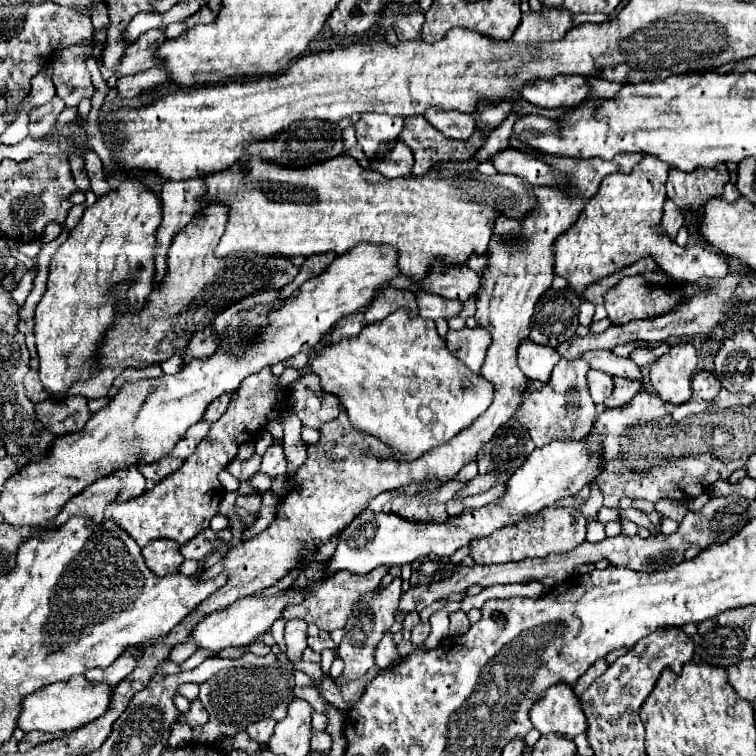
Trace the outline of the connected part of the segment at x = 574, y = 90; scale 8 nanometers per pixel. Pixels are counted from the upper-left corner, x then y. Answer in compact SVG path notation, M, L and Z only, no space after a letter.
M556 76L550 82L534 82L520 94L526 102L540 108L578 106L588 96L588 84L582 76Z

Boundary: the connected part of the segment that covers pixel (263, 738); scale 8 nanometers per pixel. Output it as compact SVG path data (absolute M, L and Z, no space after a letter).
M272 718L258 720L256 724L250 724L250 726L246 728L246 732L248 732L248 736L250 736L252 740L256 740L256 742L262 744L262 746L266 746L266 742L270 740L270 734L272 734L272 730L274 730L274 724L276 724L276 720L272 720Z

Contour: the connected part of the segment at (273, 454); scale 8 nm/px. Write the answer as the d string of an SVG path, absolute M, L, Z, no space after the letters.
M274 444L266 450L266 454L262 456L262 464L260 464L260 470L258 474L264 474L264 476L278 476L278 474L284 474L286 472L286 458L284 458L284 450L280 444Z

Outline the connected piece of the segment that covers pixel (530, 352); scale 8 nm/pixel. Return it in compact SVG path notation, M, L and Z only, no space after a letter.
M528 338L520 342L518 366L530 380L546 382L550 378L552 368L558 364L558 360L560 360L560 354L550 346L534 344Z

